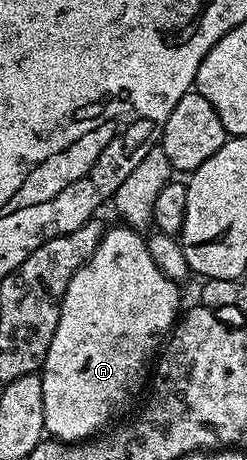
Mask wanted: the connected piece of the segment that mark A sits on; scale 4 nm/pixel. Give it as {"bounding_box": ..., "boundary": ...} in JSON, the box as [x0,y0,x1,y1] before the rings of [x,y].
{"bounding_box":[41,226,180,442],"boundary":[[[119,226],[119,228],[108,227],[104,231],[97,250],[83,263],[81,270],[77,270],[77,274],[73,274],[73,278],[65,290],[61,314],[57,322],[57,330],[53,334],[53,342],[49,342],[49,354],[45,358],[41,369],[43,377],[43,405],[45,406],[45,432],[48,437],[68,442],[92,439],[100,435],[101,430],[106,429],[112,423],[110,420],[114,416],[121,415],[134,402],[135,395],[139,391],[141,391],[140,393],[144,391],[145,385],[149,380],[149,373],[153,368],[153,361],[156,359],[165,337],[175,327],[175,321],[180,315],[179,288],[180,285],[176,281],[165,278],[165,274],[161,274],[161,270],[157,270],[157,262],[153,262],[153,254],[149,254],[147,249],[147,241],[138,231],[126,226]]]}

